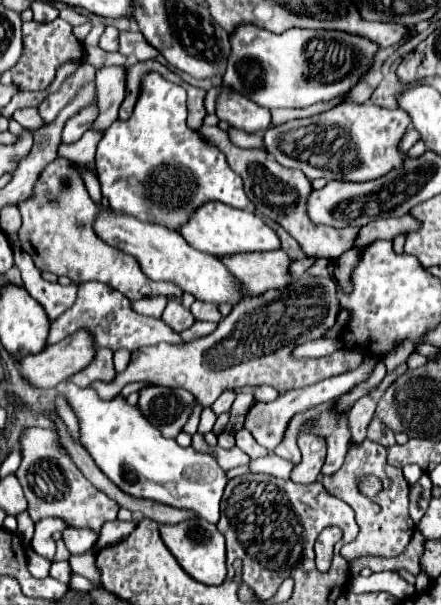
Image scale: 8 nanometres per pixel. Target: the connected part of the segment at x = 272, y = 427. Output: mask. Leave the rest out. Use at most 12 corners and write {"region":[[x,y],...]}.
{"region":[[379,355],[353,371],[255,403],[245,427],[273,451],[287,421],[371,377]]}

